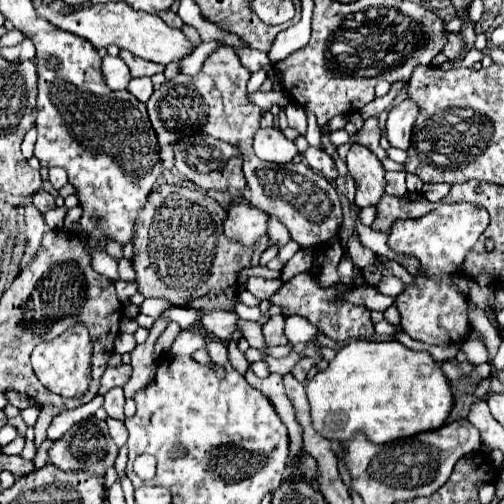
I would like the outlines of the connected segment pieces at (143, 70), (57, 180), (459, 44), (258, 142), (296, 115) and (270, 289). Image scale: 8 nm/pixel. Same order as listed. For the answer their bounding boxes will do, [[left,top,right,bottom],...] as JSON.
[[119,50,165,76],[49,168,67,190],[443,34,467,60],[253,128,299,164],[285,102,307,136],[247,276,283,300]]

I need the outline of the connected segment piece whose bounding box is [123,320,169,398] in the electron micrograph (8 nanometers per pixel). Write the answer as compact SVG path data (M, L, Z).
M169 320L155 322L153 328L149 330L149 338L131 352L133 374L131 374L129 382L123 386L125 398L133 398L137 390L143 390L143 388L147 388L153 382L155 366L157 366L157 356L153 352L153 346L155 346L155 340L159 338L159 334L165 330L167 324L169 324Z

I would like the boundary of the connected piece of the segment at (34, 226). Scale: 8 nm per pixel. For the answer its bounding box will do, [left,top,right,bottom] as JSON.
[21,204,45,268]

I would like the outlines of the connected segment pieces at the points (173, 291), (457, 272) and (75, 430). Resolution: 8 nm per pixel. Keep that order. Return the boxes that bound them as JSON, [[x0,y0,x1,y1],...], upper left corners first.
[[133,184,269,314],[389,202,489,344],[49,416,119,474]]

